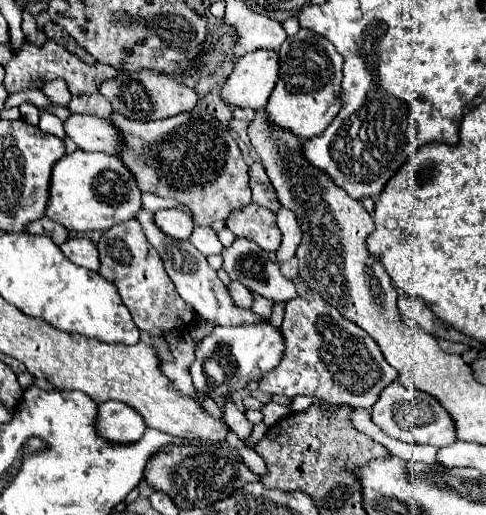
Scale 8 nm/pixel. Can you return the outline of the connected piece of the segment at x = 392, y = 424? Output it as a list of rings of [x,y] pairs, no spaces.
[[[392,382],[382,390],[378,402],[372,406],[372,422],[390,438],[402,442],[416,442],[416,444],[430,444],[434,448],[444,448],[458,440],[452,416],[444,410],[444,406],[440,406],[440,402],[430,394],[406,388],[400,382]]]

